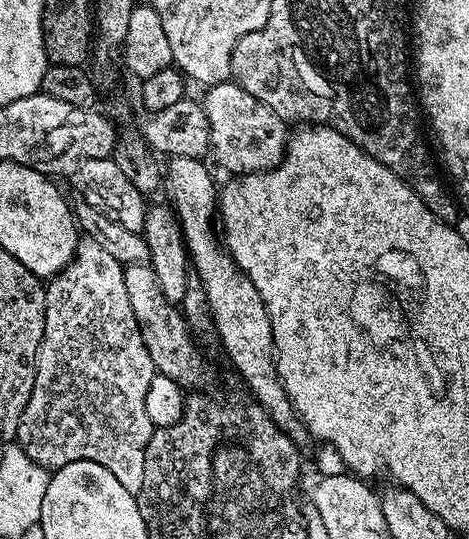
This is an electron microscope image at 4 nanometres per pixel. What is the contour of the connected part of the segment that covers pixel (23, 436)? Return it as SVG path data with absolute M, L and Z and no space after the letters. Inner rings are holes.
M85 237L78 242L77 253L70 263L66 265L65 270L48 284L45 291L45 332L41 338L41 348L37 354L34 391L25 406L25 412L17 430L17 439L20 446L25 448L25 452L40 467L56 469L67 465L71 461L95 461L99 465L103 465L103 469L107 469L107 473L112 473L119 481L119 485L123 485L123 489L127 489L132 495L140 496L141 486L143 485L145 450L155 430L152 421L147 417L147 409L145 408L147 389L151 385L155 370L151 355L145 347L140 326L135 319L133 309L131 309L130 298L127 297L127 290L124 285L124 271L125 268L119 260L111 257L97 242Z

